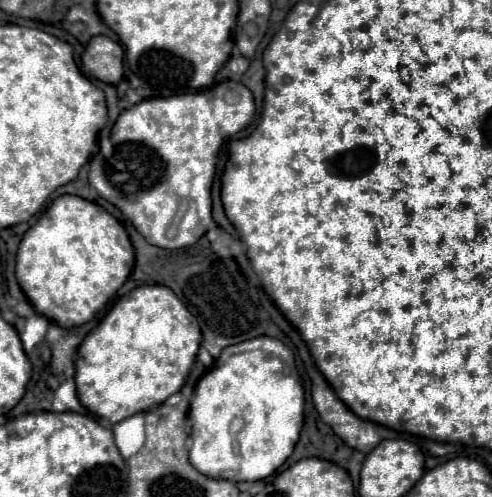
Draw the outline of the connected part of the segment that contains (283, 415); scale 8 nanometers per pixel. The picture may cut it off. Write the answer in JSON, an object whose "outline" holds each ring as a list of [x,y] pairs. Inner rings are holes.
{"outline":[[[256,337],[256,339],[248,339],[244,343],[236,343],[232,347],[226,347],[222,351],[222,355],[216,359],[216,363],[208,369],[206,373],[199,379],[191,401],[190,401],[190,423],[192,423],[192,449],[190,449],[190,463],[204,475],[212,477],[212,479],[228,479],[228,481],[260,481],[270,477],[272,473],[276,473],[284,461],[292,455],[294,445],[300,437],[300,429],[302,429],[302,421],[304,421],[304,383],[302,377],[298,375],[296,369],[296,361],[294,361],[294,353],[280,341],[274,337]]]}

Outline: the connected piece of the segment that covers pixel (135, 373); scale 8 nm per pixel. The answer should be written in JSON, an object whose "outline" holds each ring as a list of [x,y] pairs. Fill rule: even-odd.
{"outline":[[[140,285],[132,289],[128,295],[120,297],[108,315],[92,329],[82,345],[78,347],[76,359],[76,389],[80,403],[94,413],[96,417],[108,419],[112,425],[122,419],[148,411],[154,405],[164,403],[170,395],[178,393],[190,373],[190,367],[196,361],[196,353],[200,347],[200,325],[196,317],[184,307],[184,303],[176,297],[170,287],[164,285]]]}

